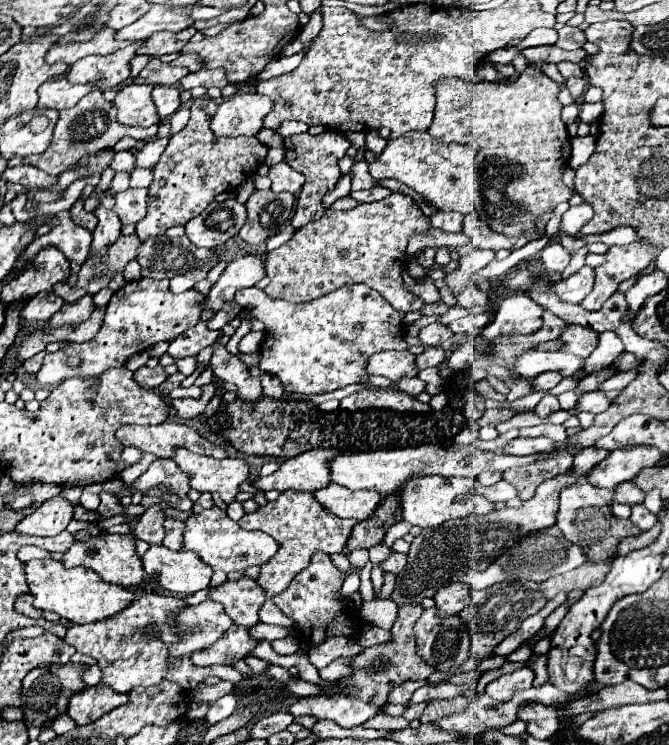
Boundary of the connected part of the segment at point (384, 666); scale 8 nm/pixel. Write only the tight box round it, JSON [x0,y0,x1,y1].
[339,603,433,707]

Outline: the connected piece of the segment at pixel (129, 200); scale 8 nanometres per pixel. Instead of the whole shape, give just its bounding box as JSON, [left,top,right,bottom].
[113,189,147,223]

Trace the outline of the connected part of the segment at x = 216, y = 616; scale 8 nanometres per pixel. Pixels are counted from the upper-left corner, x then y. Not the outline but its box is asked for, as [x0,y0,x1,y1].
[171,601,233,655]

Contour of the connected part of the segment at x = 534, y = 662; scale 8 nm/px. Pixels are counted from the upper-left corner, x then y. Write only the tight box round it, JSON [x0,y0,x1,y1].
[527,655,547,685]

